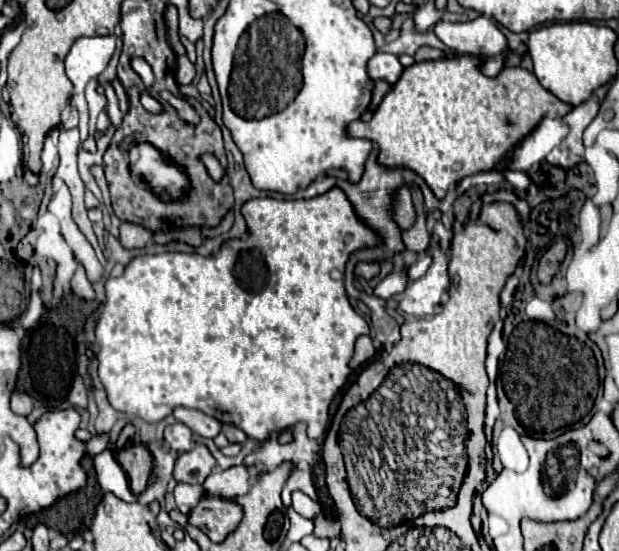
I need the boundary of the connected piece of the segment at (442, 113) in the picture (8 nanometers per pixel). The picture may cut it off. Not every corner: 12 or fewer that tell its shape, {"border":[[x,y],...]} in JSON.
{"border":[[478,57],[404,69],[350,137],[444,199],[566,103]]}

